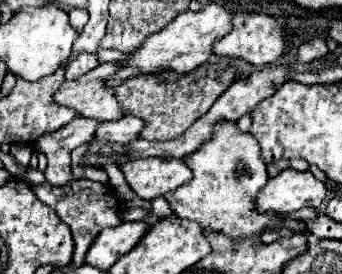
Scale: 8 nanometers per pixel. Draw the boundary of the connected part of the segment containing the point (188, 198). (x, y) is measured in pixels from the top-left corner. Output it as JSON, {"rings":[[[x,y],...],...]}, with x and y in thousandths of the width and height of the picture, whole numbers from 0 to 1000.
{"rings":[[[632,445],[614,511],[538,569],[538,591],[561,620],[567,650],[480,715],[520,796],[567,803],[591,832],[620,832],[678,876],[760,861],[778,825],[784,839],[813,839],[825,825],[801,774],[760,781],[749,766],[749,708],[784,664],[778,599],[766,591],[754,511],[731,482],[696,474],[690,445]]]}

